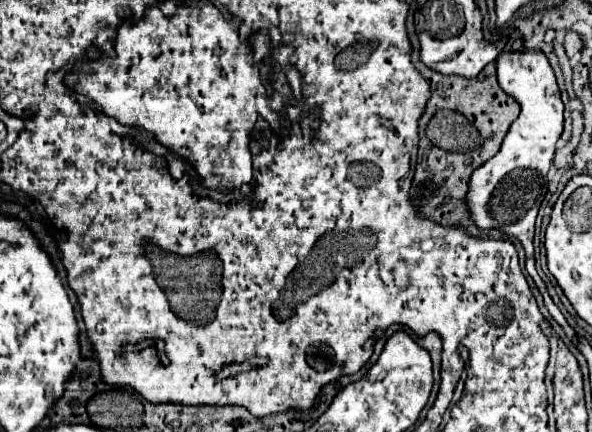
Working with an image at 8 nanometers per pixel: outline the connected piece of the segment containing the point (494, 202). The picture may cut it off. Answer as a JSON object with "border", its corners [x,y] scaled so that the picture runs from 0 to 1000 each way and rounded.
{"border":[[[863,118],[840,132],[840,178],[853,215],[873,229],[880,243],[880,266],[860,294],[846,350],[829,363],[813,391],[799,396],[789,475],[799,512],[809,530],[843,530],[856,544],[873,549],[890,586],[890,627],[900,641],[910,678],[917,683],[931,734],[954,762],[958,775],[971,775],[965,752],[954,743],[944,711],[931,697],[917,646],[904,627],[904,576],[900,576],[900,530],[910,475],[924,442],[924,400],[938,363],[938,331],[951,308],[951,234],[948,211],[938,188],[938,169],[924,132],[894,118]]]}

